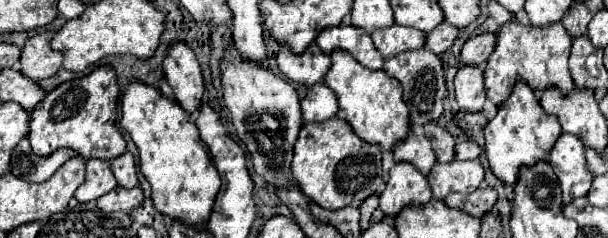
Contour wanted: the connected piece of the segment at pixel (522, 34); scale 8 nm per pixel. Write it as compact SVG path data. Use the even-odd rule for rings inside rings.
M511 18L509 22L501 24L495 32L495 48L487 60L485 66L485 90L487 98L495 104L503 104L517 80L521 76L531 88L547 88L547 86L559 86L565 94L575 88L567 60L571 50L571 36L567 36L567 30L563 24L549 24L547 28L529 28L527 24L521 24L517 18Z

